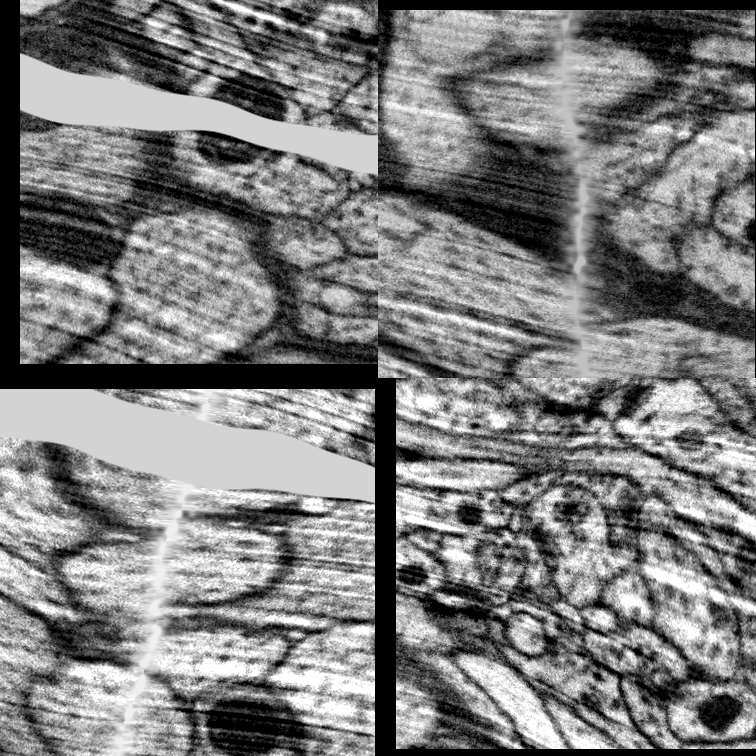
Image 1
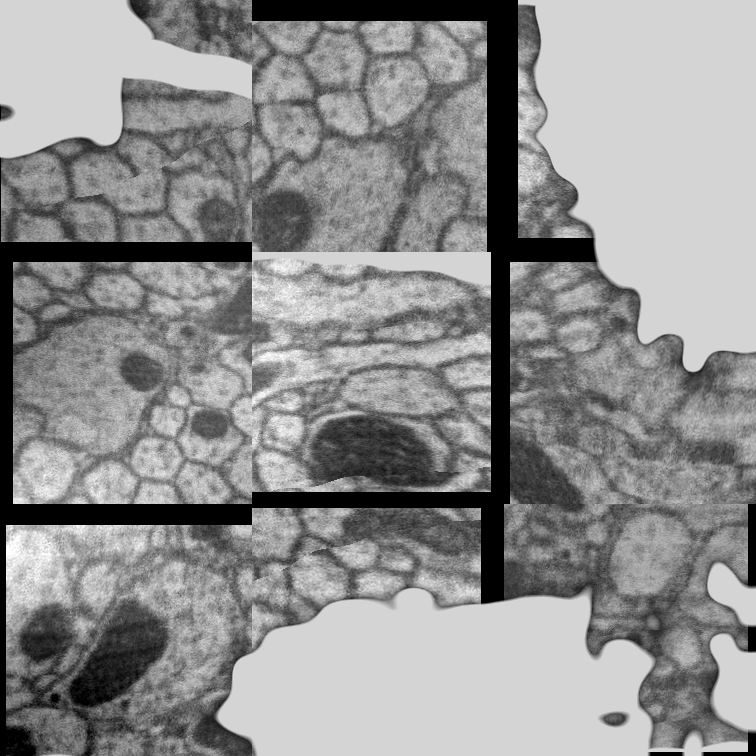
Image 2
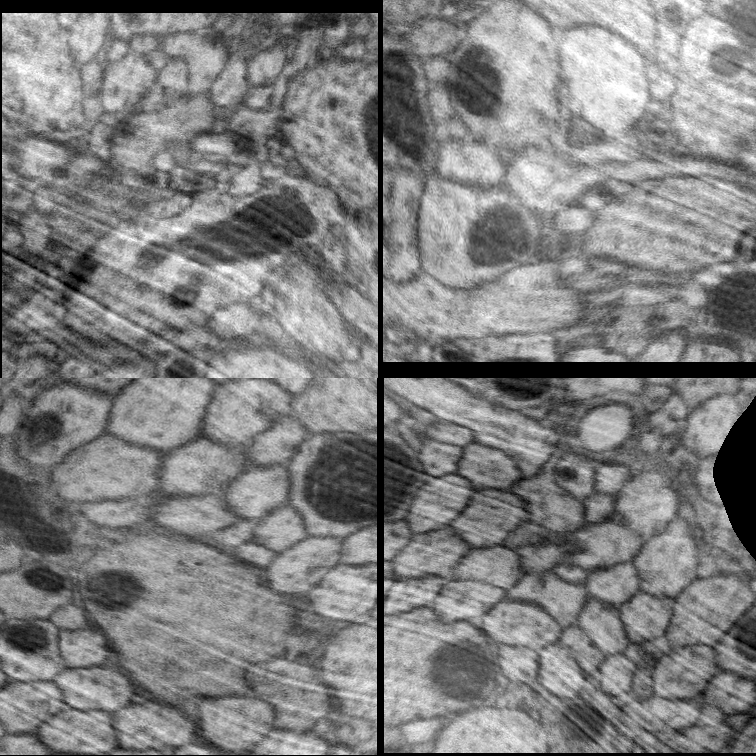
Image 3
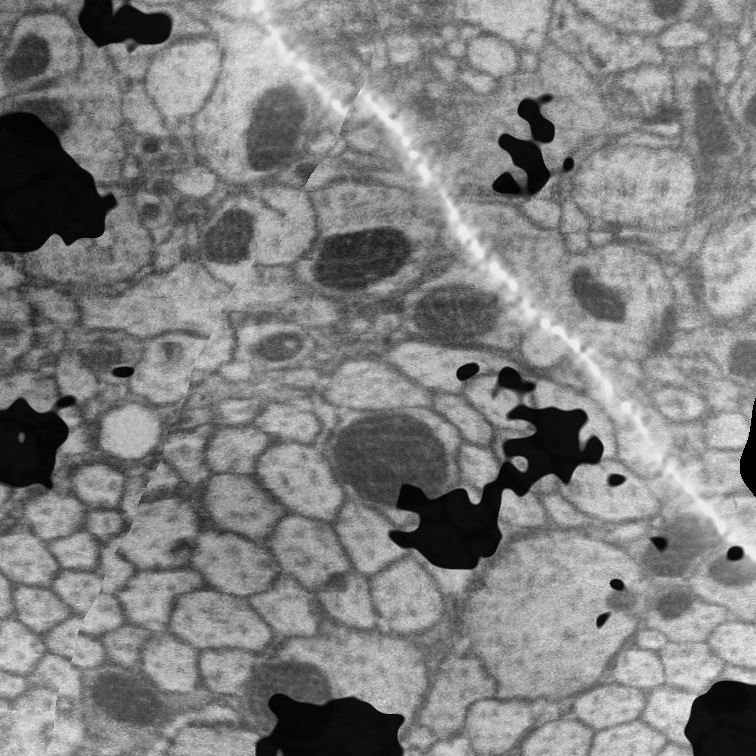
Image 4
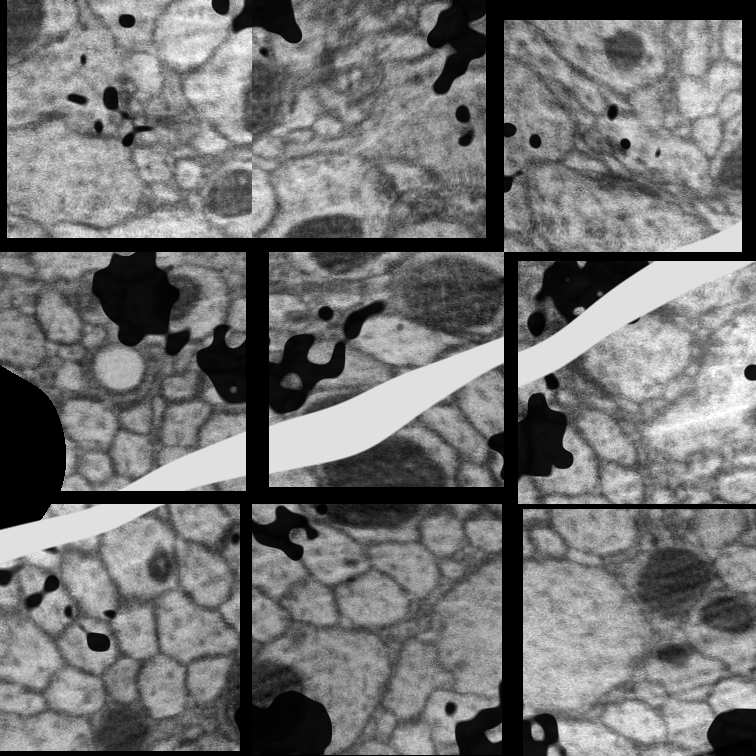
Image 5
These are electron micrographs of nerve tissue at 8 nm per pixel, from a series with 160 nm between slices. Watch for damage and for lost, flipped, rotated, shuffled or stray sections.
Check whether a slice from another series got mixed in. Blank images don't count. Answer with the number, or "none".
1

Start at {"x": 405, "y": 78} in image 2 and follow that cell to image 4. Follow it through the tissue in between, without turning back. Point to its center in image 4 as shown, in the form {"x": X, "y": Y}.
{"x": 409, "y": 598}

